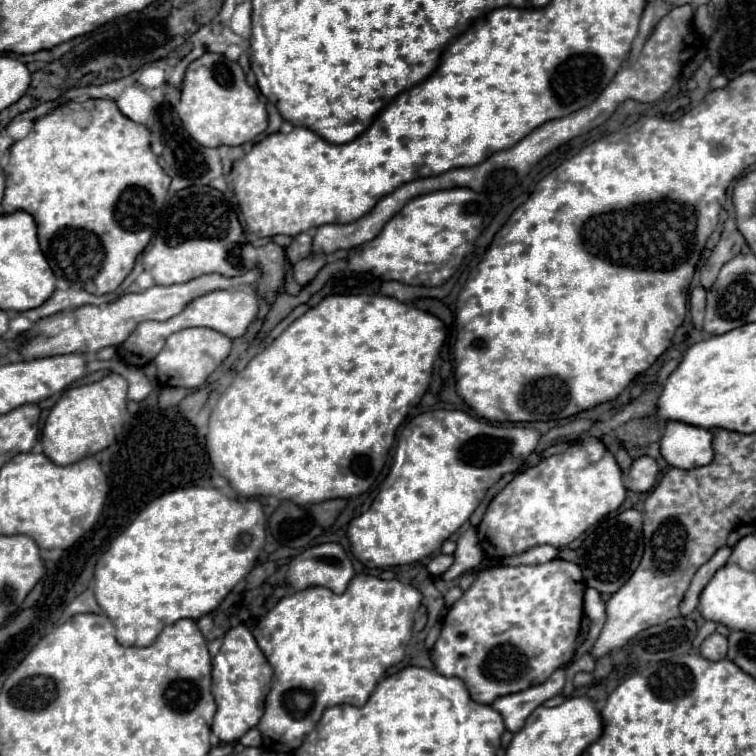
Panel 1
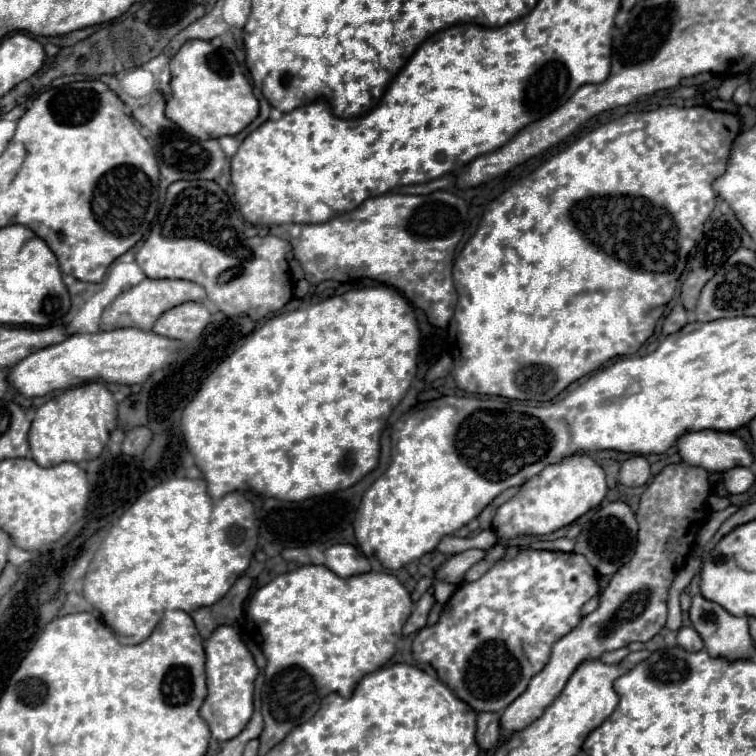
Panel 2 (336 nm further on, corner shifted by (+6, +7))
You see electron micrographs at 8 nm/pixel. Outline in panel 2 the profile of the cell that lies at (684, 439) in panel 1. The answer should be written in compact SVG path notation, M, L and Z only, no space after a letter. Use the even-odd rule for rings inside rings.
M700 430L688 432L678 442L682 462L708 472L726 472L736 466L752 466L754 458L746 444L732 432Z

